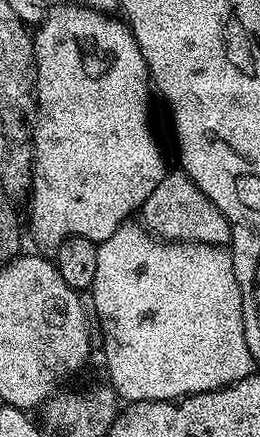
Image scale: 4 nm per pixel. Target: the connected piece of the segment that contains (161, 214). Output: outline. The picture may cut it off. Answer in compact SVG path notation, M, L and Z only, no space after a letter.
M169 170L162 181L158 181L154 193L146 197L144 206L138 212L143 226L153 236L164 241L227 244L231 240L232 230L218 205L214 205L214 201L210 201L210 197L206 197L206 193L198 189L198 185L185 171L175 170Z

